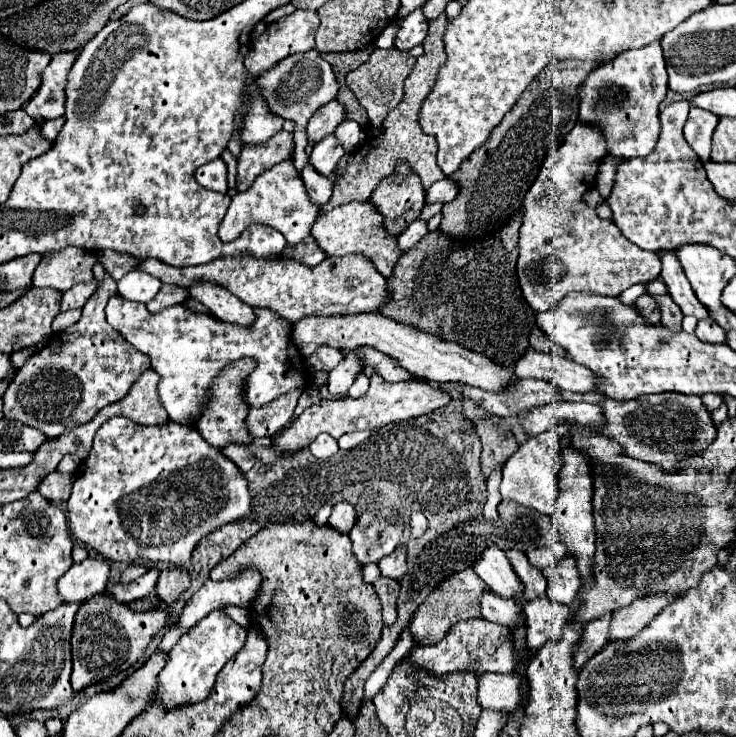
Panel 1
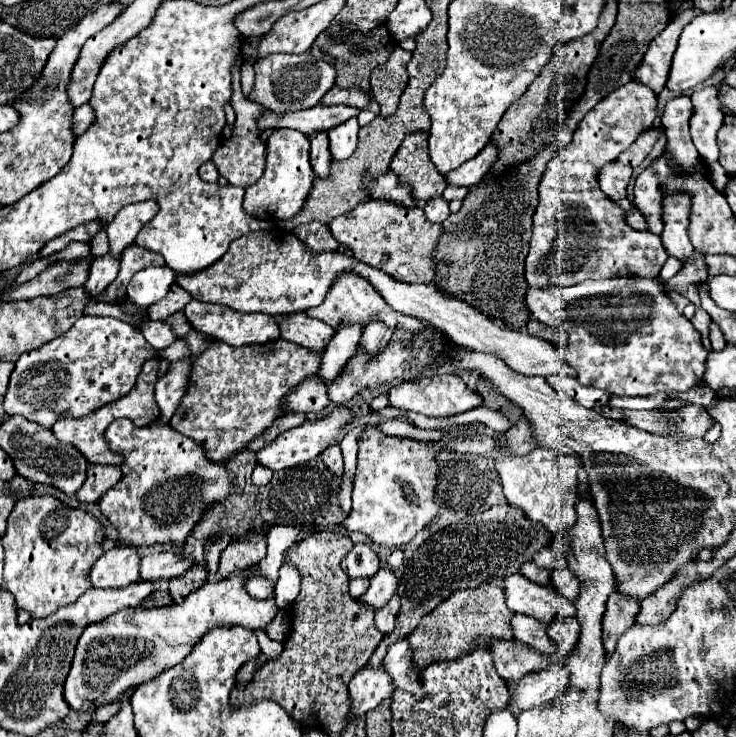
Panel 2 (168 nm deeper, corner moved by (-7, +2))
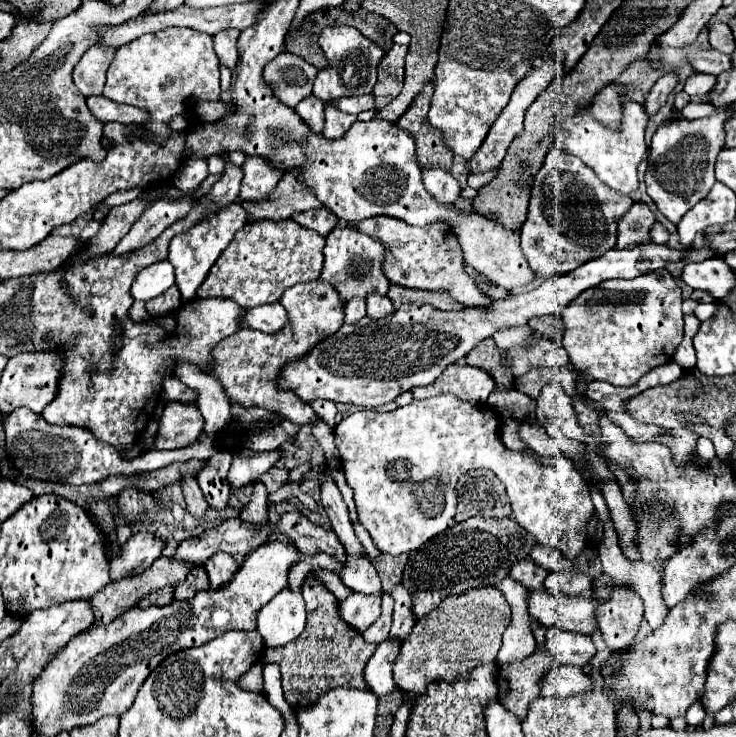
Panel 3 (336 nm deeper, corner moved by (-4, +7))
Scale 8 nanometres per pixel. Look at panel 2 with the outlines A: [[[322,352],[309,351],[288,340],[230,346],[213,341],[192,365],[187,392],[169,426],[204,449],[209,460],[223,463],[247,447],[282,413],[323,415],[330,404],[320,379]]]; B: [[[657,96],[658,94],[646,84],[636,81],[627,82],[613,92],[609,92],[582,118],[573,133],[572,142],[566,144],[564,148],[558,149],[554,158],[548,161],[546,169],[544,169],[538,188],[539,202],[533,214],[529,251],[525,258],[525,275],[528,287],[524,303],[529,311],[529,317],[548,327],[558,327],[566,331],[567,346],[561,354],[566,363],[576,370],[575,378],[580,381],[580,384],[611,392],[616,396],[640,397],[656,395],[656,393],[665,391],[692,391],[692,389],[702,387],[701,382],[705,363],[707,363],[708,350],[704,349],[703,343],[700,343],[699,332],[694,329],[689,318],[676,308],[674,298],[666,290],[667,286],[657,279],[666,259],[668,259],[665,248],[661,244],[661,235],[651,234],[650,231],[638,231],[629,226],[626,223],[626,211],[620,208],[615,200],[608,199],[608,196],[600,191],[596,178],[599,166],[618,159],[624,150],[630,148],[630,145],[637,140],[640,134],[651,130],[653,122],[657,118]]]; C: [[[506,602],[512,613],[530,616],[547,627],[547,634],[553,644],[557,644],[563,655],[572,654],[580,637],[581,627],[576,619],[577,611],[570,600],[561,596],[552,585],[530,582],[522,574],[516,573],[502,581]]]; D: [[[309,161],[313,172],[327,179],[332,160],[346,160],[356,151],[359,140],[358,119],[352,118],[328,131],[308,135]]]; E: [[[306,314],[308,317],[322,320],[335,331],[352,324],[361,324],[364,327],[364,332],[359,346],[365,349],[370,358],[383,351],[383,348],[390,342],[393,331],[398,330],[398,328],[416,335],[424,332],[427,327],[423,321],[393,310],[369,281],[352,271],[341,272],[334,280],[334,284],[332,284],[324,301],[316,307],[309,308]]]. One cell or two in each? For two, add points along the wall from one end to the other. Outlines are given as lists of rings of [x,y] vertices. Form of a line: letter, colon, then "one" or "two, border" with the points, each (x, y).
A: two, border (317, 376), (311, 375), (302, 380), (282, 399), (282, 412)
B: two, border (656, 278), (639, 278), (631, 275), (585, 279), (568, 286), (528, 285)
C: two, border (575, 617), (556, 617), (547, 627)
D: two, border (327, 131), (328, 149), (333, 159)
E: two, border (364, 327), (373, 319), (377, 319), (393, 330)

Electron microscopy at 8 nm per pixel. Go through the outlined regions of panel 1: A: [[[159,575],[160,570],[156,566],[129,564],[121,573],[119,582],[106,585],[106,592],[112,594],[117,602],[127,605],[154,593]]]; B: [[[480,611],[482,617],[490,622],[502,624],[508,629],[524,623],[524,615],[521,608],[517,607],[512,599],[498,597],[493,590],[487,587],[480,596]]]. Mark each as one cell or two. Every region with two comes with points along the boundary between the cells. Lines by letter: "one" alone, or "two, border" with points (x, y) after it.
A: two, border (148, 566), (133, 581), (128, 583), (119, 582)
B: one

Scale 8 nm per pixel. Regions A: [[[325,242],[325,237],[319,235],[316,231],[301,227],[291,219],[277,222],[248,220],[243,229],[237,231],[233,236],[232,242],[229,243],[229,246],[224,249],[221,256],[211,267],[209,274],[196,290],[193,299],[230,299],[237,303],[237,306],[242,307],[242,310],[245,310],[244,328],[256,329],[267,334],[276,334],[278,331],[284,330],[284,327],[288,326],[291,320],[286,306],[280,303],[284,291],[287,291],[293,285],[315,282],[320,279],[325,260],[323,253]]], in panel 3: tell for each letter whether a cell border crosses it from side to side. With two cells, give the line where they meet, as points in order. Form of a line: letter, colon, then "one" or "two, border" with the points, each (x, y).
A: two, border (279, 302), (268, 302), (245, 310)

